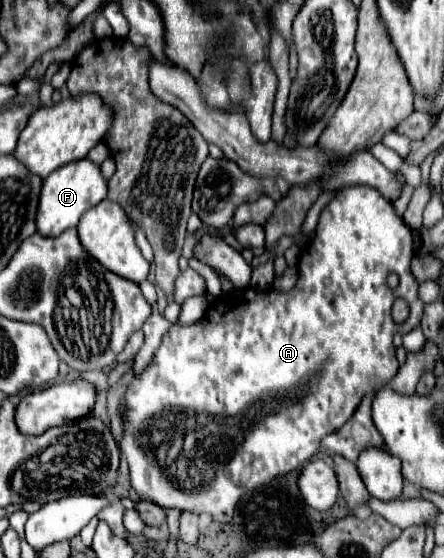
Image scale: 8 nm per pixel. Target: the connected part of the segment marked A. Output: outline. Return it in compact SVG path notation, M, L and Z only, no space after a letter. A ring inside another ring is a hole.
M349 186L341 188L329 204L323 208L317 234L311 242L311 246L301 254L299 258L299 280L291 292L277 292L273 288L269 290L231 290L221 294L215 300L215 306L211 306L205 316L189 326L173 326L161 340L161 346L157 354L153 354L149 366L139 374L133 376L133 380L127 386L125 400L127 400L127 414L123 418L123 436L121 436L121 452L129 464L131 470L131 486L141 496L141 500L149 500L163 510L175 508L181 512L193 512L193 514L209 514L215 522L229 524L233 520L235 504L241 500L245 490L253 490L257 486L269 484L273 478L283 476L295 468L299 468L305 460L309 460L319 448L321 438L339 430L351 414L361 404L363 396L373 394L381 386L385 386L399 370L397 358L395 358L395 346L393 346L393 334L403 334L419 326L421 314L423 314L423 302L417 298L417 282L411 276L409 264L413 258L413 240L411 240L411 228L395 214L391 202L387 202L375 188L369 186ZM395 272L399 276L399 286L395 290L389 288L387 276ZM397 298L403 298L409 304L409 318L403 324L395 324L391 316L393 302Z

